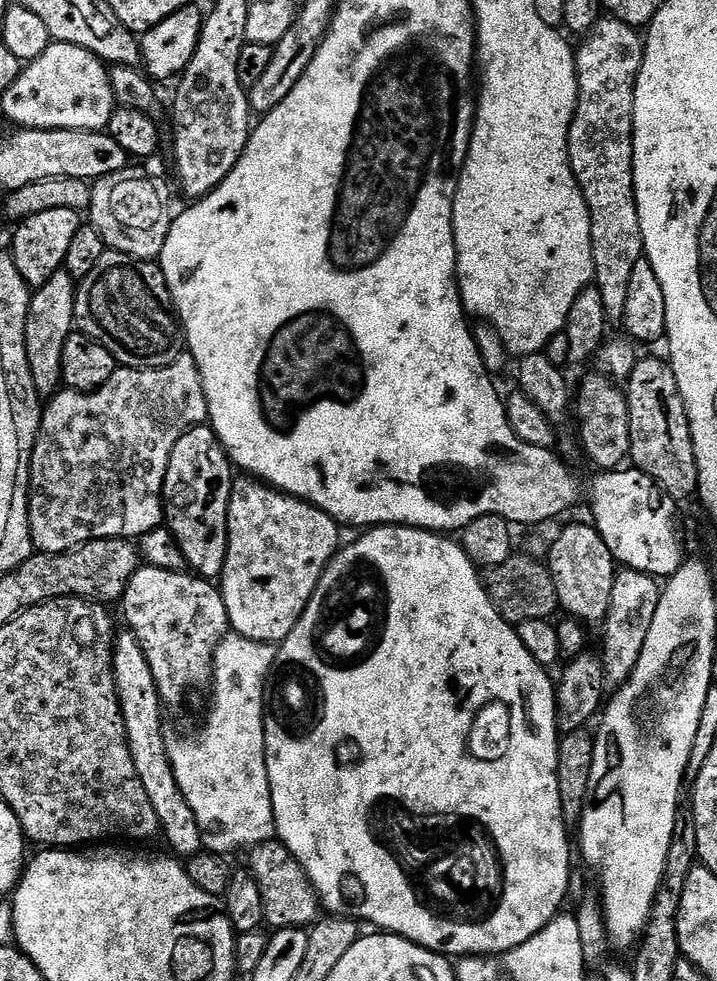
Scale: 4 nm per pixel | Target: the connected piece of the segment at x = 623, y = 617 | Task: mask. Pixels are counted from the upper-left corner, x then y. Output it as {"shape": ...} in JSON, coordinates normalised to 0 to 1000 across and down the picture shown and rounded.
{"shape":[[[866,580],[858,584],[848,613],[848,622],[840,636],[842,640],[842,665],[837,668],[844,696],[854,701],[865,700],[876,693],[888,677],[890,667],[911,633],[912,622],[921,613],[923,599],[919,592],[890,582]]]}

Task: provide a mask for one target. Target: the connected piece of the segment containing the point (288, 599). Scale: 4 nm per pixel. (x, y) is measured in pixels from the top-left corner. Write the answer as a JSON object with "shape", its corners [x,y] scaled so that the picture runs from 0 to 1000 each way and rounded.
{"shape":[[[351,487],[335,488],[340,489],[332,490],[331,493],[328,490],[321,497],[318,508],[318,560],[315,561],[315,573],[304,592],[304,598],[307,600],[307,609],[312,611],[322,643],[331,648],[342,648],[344,652],[378,659],[379,655],[379,657],[384,657],[386,654],[400,651],[404,642],[411,639],[413,629],[424,623],[424,619],[430,617],[430,612],[438,606],[438,601],[448,594],[452,581],[457,578],[457,572],[463,570],[466,564],[476,558],[474,541],[477,541],[477,538],[462,526],[455,525],[450,520],[441,518],[427,510],[418,510],[414,506],[404,506],[399,502],[386,502],[384,497],[367,491],[358,491]]]}

